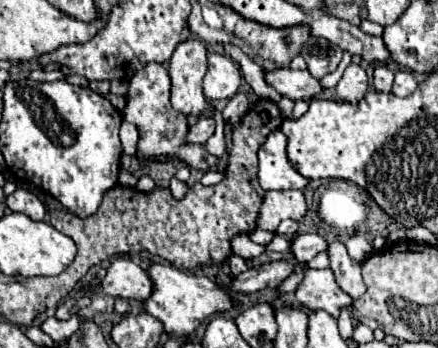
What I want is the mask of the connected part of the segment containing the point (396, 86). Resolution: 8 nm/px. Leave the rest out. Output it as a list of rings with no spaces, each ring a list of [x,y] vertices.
[[[399,71],[395,73],[395,83],[393,83],[393,95],[397,97],[409,97],[417,89],[417,81],[411,71]]]

